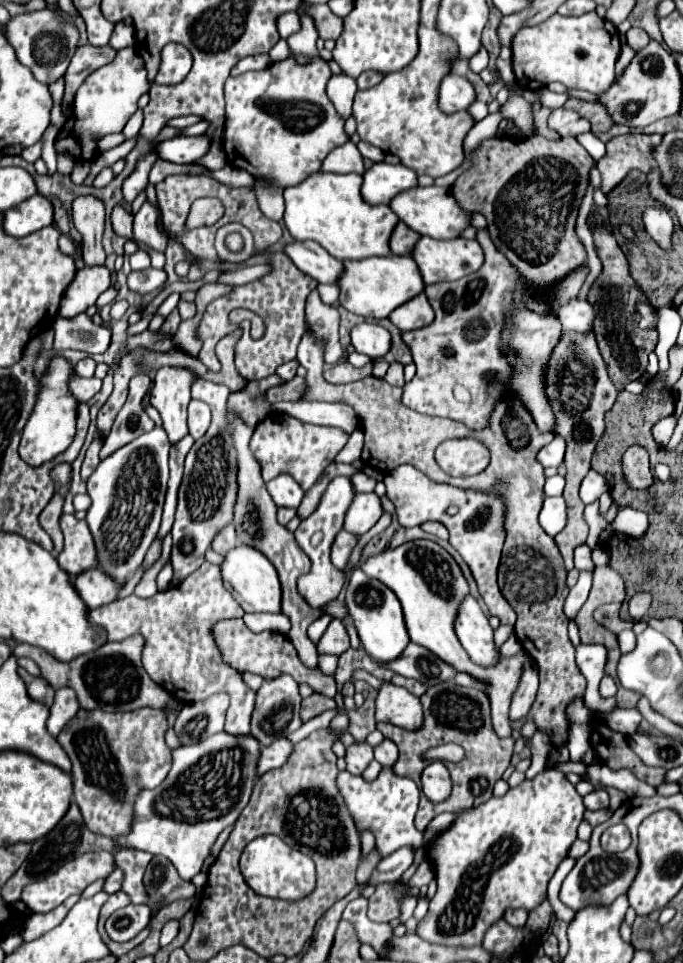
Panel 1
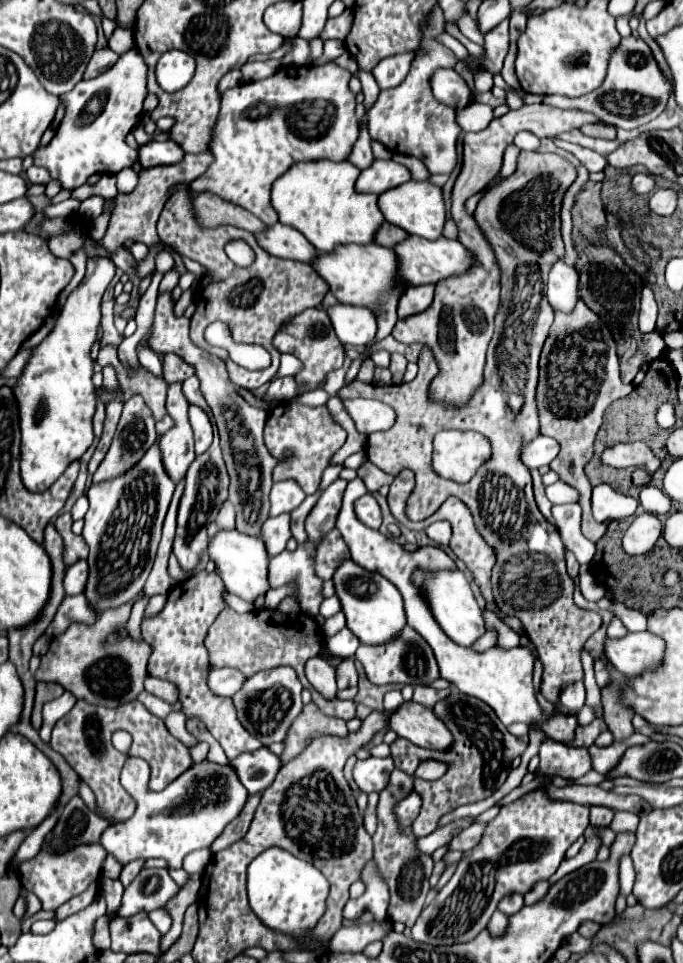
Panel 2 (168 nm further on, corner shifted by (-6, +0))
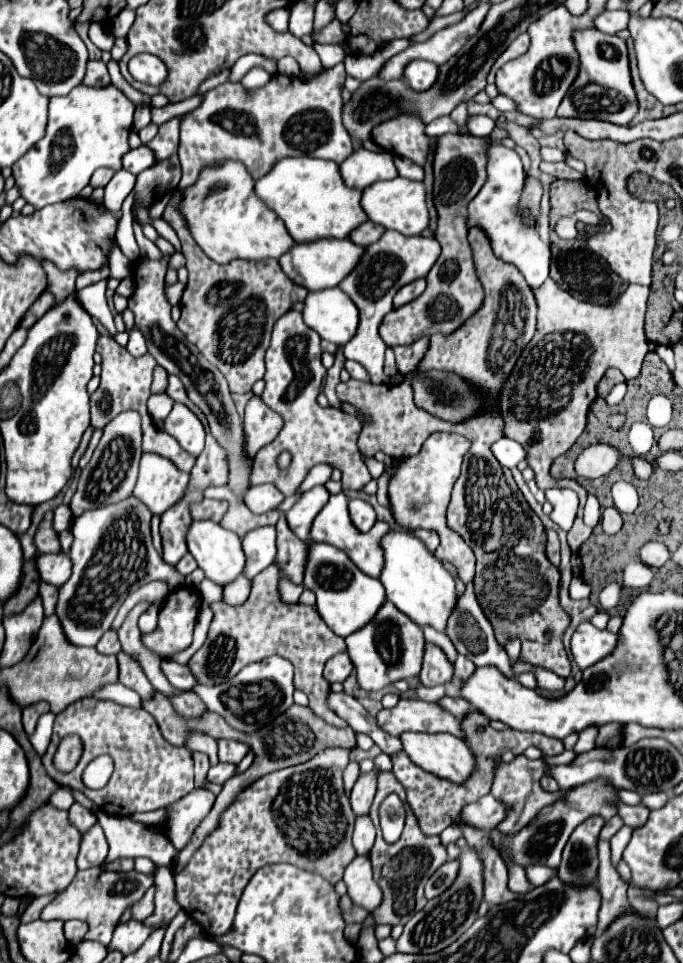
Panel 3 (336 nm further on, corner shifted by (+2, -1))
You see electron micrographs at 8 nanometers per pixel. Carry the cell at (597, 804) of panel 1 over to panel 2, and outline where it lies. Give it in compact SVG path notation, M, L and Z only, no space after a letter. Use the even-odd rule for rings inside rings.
M600 805L590 807L590 823L592 825L610 825L614 817L614 809L604 809Z

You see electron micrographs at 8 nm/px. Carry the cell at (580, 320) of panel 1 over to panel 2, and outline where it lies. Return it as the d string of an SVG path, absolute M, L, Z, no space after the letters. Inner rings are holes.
M566 259L552 265L546 295L548 295L548 301L554 311L560 311L560 313L574 311L576 303L580 301L578 283L580 283L580 277L578 277L576 269L566 263Z

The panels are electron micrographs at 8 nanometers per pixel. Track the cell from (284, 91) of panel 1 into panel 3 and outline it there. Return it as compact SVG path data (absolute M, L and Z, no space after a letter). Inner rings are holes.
M338 64L330 70L322 70L316 80L306 82L300 78L288 78L274 74L272 80L258 90L246 90L242 84L220 84L218 88L204 94L202 104L184 114L180 120L180 144L178 157L182 169L180 188L186 188L198 180L200 170L206 164L222 162L224 158L240 160L248 166L248 172L254 180L262 178L270 172L270 168L276 164L276 160L286 156L312 156L312 158L324 158L332 160L336 164L344 162L352 154L352 140L342 124L342 96L340 90L344 86L344 64Z

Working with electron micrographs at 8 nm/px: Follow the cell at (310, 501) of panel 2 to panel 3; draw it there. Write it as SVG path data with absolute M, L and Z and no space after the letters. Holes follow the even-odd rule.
M284 518L278 520L276 524L278 530L278 540L276 540L276 558L274 564L278 566L280 574L288 578L294 584L302 584L304 578L304 564L306 564L306 552L308 552L308 542L298 540L290 530Z

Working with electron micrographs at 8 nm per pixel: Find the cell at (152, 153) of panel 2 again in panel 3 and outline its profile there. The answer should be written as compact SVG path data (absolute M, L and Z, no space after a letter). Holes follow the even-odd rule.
M146 146L130 150L128 154L124 154L124 160L122 160L122 168L128 170L128 172L132 172L132 174L140 174L142 170L150 168L152 164L154 164L152 150L146 148Z

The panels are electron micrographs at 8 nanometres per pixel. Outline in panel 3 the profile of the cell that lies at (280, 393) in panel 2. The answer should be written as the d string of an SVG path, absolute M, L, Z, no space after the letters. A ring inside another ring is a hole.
M252 396L244 414L244 454L254 460L256 452L262 446L270 444L278 436L282 426L284 420L280 420L280 414L270 410L260 400L260 396Z

